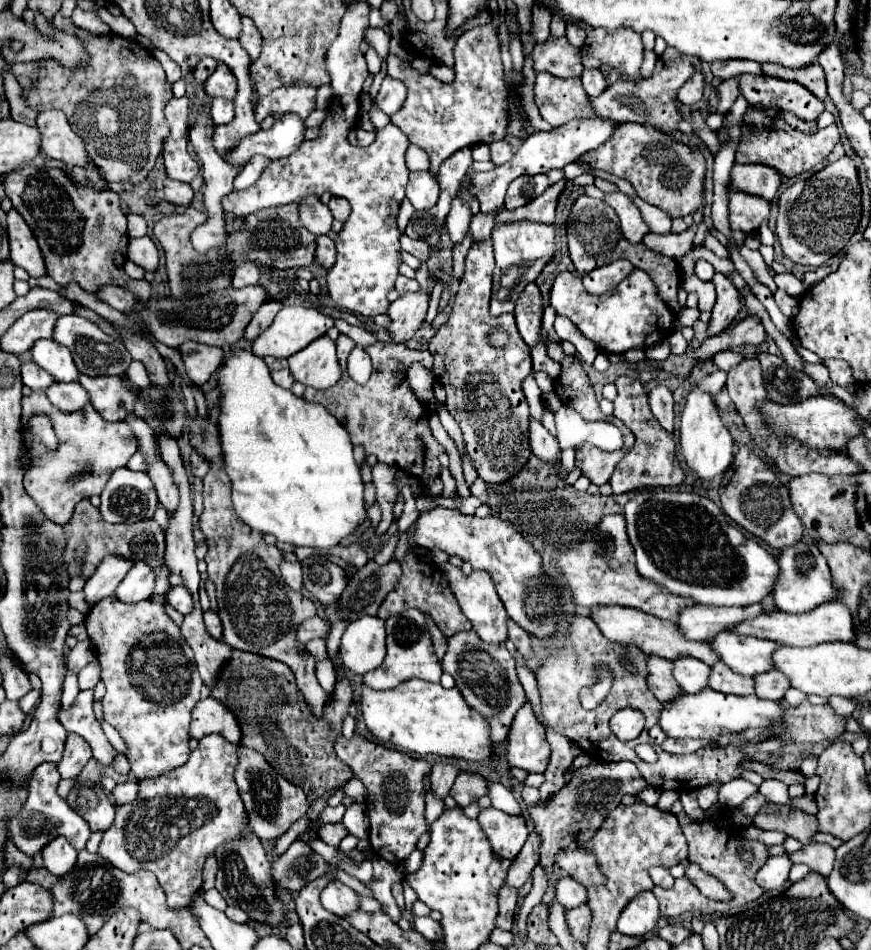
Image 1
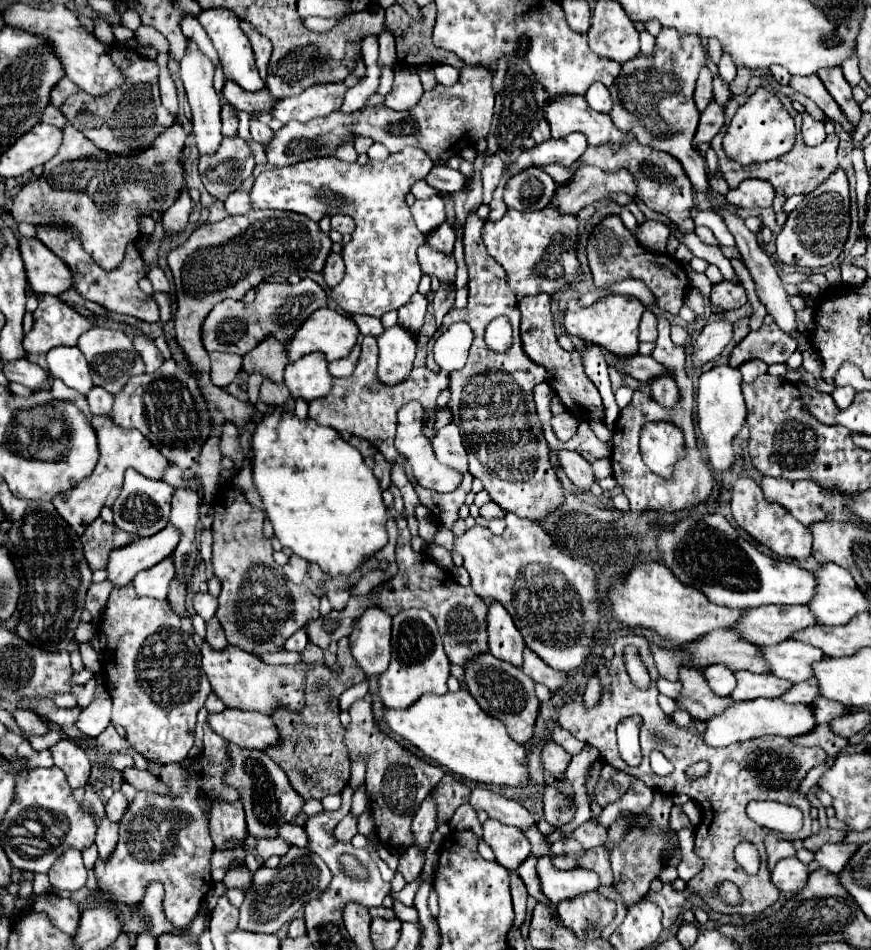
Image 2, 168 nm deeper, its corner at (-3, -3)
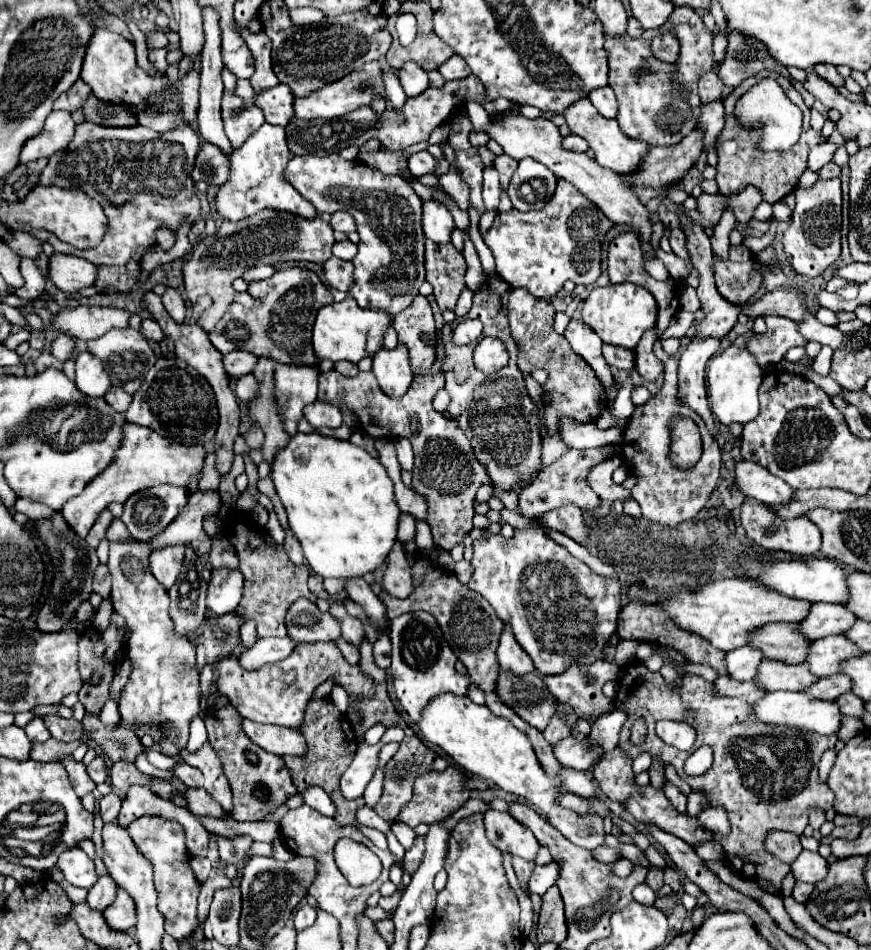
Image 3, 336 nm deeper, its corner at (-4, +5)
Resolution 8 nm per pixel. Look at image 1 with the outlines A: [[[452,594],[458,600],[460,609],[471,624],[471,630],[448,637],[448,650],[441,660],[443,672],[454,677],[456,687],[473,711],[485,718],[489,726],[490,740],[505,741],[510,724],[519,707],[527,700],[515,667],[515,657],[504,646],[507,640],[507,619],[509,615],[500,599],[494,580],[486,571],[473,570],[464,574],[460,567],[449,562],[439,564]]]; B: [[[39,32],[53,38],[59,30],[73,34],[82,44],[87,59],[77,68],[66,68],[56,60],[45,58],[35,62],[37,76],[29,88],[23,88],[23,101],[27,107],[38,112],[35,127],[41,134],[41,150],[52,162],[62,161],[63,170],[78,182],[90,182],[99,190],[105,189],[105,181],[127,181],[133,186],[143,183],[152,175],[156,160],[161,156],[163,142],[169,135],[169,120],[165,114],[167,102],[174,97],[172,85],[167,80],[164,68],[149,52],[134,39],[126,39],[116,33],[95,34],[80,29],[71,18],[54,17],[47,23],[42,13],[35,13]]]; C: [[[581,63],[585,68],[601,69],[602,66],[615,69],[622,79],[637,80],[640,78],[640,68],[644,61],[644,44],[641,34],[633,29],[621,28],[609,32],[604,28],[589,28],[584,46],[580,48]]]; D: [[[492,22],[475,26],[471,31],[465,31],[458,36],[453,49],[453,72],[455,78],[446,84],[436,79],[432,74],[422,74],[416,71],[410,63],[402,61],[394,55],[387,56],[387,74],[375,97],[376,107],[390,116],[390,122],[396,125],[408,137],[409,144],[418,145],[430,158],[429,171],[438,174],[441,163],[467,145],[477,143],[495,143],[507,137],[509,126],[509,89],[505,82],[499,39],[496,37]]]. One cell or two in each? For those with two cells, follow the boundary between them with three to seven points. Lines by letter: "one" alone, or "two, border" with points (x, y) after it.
A: two, border (471, 630), (487, 642), (503, 644)
B: two, border (38, 112), (57, 108), (65, 114), (72, 130), (81, 139), (87, 157), (104, 181)
C: one
D: two, border (387, 75), (391, 75), (399, 80), (406, 90), (405, 99), (401, 107), (390, 116)

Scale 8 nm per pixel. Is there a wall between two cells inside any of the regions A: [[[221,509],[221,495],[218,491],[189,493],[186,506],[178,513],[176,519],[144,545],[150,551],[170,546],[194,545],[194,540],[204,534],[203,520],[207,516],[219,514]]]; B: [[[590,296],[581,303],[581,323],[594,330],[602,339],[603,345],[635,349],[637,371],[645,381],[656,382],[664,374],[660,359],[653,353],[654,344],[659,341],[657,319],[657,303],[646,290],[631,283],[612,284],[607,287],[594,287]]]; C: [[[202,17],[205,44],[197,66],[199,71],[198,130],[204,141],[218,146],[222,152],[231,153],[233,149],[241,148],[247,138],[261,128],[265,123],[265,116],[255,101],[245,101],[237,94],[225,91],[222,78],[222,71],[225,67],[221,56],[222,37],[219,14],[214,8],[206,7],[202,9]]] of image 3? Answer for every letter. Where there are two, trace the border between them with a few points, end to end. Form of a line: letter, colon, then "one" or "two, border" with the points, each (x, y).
A: one
B: two, border (654, 325), (639, 338), (636, 348)
C: two, border (224, 90), (220, 102), (221, 120), (224, 133), (232, 149)

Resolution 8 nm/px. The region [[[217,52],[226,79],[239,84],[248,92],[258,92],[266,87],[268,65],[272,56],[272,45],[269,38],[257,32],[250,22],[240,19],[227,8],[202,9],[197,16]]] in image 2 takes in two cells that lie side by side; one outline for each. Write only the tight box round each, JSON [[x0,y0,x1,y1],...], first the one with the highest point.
[[197,7,266,92],[240,20,272,82]]

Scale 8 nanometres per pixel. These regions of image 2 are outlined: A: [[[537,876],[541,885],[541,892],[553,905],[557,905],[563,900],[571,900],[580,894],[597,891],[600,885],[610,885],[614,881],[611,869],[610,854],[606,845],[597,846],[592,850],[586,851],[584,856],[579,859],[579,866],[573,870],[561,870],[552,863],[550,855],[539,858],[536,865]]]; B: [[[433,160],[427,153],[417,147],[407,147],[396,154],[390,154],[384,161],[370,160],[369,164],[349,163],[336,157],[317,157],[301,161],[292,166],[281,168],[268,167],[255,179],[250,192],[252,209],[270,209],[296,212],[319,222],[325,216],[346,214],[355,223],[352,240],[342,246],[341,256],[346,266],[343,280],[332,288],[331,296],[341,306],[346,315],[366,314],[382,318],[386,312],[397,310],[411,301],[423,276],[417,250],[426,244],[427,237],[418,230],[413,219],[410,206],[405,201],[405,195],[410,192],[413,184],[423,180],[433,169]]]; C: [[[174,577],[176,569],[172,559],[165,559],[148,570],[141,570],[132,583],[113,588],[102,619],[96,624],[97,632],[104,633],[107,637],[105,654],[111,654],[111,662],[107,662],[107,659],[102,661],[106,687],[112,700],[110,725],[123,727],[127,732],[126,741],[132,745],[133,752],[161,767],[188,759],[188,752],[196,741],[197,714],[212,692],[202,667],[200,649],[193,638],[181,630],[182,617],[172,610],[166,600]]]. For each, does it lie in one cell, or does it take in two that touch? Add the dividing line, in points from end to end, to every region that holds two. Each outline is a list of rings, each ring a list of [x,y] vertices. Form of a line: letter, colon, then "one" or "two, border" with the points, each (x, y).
A: two, border (579, 866), (593, 871), (599, 877), (601, 884)
B: one
C: two, border (133, 582), (134, 590), (139, 595), (165, 599)

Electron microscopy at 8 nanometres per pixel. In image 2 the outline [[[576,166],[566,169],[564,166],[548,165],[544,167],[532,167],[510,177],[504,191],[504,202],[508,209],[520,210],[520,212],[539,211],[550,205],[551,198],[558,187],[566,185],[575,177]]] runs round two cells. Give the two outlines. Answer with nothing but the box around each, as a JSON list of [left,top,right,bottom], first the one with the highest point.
[[540,165,576,187],[504,167,557,211]]

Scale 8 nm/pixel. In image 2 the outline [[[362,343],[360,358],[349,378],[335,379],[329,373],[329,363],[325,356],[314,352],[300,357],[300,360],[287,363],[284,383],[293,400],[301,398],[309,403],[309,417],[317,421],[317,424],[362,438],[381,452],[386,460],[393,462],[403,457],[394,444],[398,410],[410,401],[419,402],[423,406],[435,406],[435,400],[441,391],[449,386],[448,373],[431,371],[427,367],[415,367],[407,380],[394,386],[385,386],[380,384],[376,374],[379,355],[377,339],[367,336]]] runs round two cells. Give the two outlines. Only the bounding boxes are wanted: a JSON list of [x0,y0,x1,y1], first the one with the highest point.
[[309,336,449,462],[284,352,335,403]]

